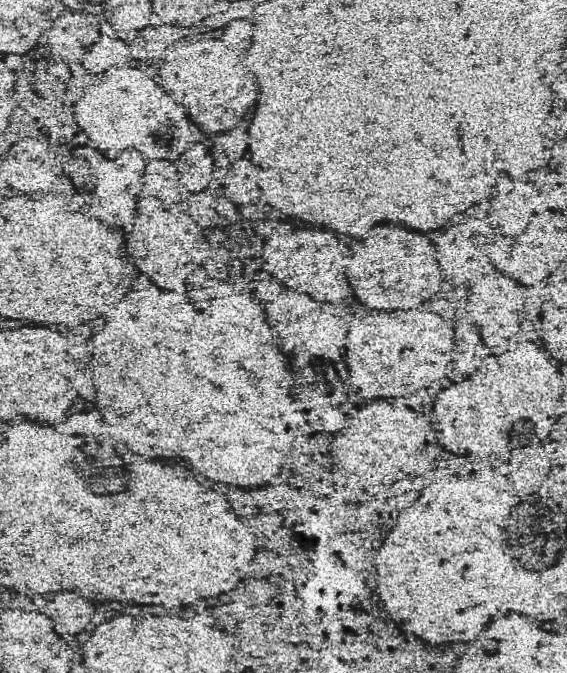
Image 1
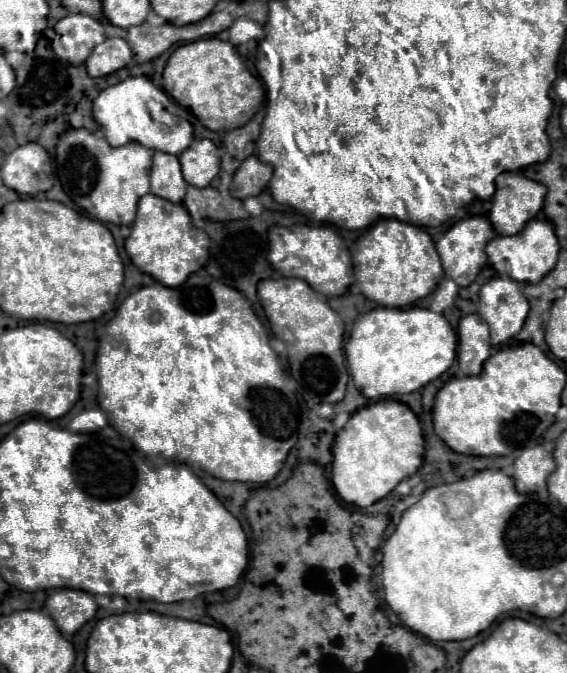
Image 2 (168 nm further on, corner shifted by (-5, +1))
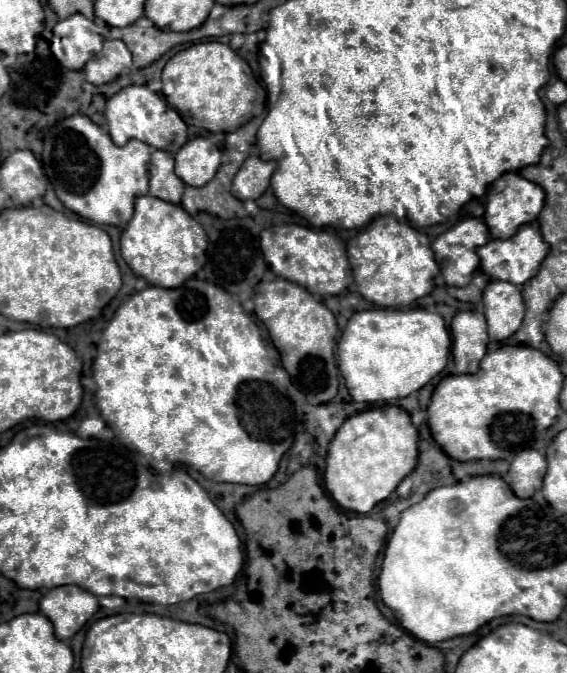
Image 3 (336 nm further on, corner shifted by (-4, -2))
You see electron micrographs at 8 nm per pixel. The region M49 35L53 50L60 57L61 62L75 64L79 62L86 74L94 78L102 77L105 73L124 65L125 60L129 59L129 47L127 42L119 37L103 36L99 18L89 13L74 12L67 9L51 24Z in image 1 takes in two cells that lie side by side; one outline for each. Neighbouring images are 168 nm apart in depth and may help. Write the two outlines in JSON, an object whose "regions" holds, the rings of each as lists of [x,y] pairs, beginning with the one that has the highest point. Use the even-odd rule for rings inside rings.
{"regions":[[[[69,9],[51,26],[52,29],[47,36],[53,50],[62,59],[61,62],[69,64],[80,62],[84,53],[99,41],[100,36],[103,36],[99,18]]],[[[100,36],[99,41],[88,52],[84,53],[79,64],[86,74],[94,78],[102,77],[105,73],[124,65],[129,59],[127,42],[119,37]]]]}

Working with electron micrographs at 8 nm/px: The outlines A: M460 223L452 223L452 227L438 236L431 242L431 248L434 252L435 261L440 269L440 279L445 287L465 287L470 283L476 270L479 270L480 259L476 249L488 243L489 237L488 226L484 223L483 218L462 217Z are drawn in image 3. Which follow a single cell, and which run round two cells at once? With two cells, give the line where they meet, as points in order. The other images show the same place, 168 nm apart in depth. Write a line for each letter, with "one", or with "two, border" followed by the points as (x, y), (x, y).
A: one

